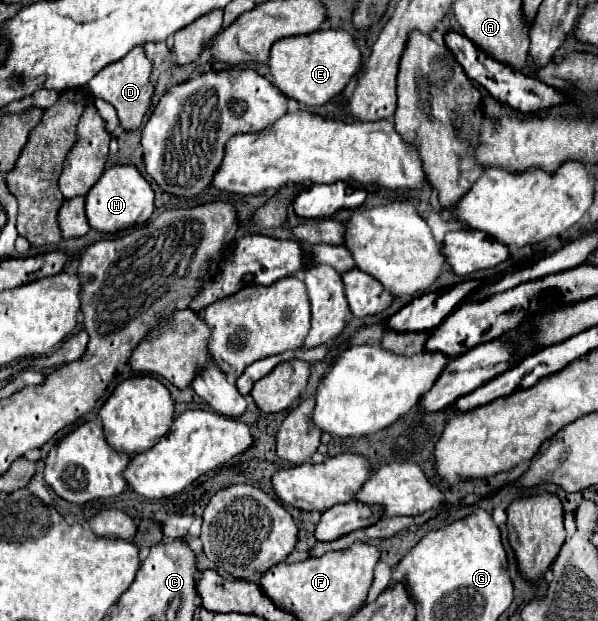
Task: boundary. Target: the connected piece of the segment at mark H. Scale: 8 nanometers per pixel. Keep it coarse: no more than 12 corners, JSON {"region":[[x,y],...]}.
{"region":[[113,165],[85,195],[89,225],[115,233],[153,215],[135,165]]}

